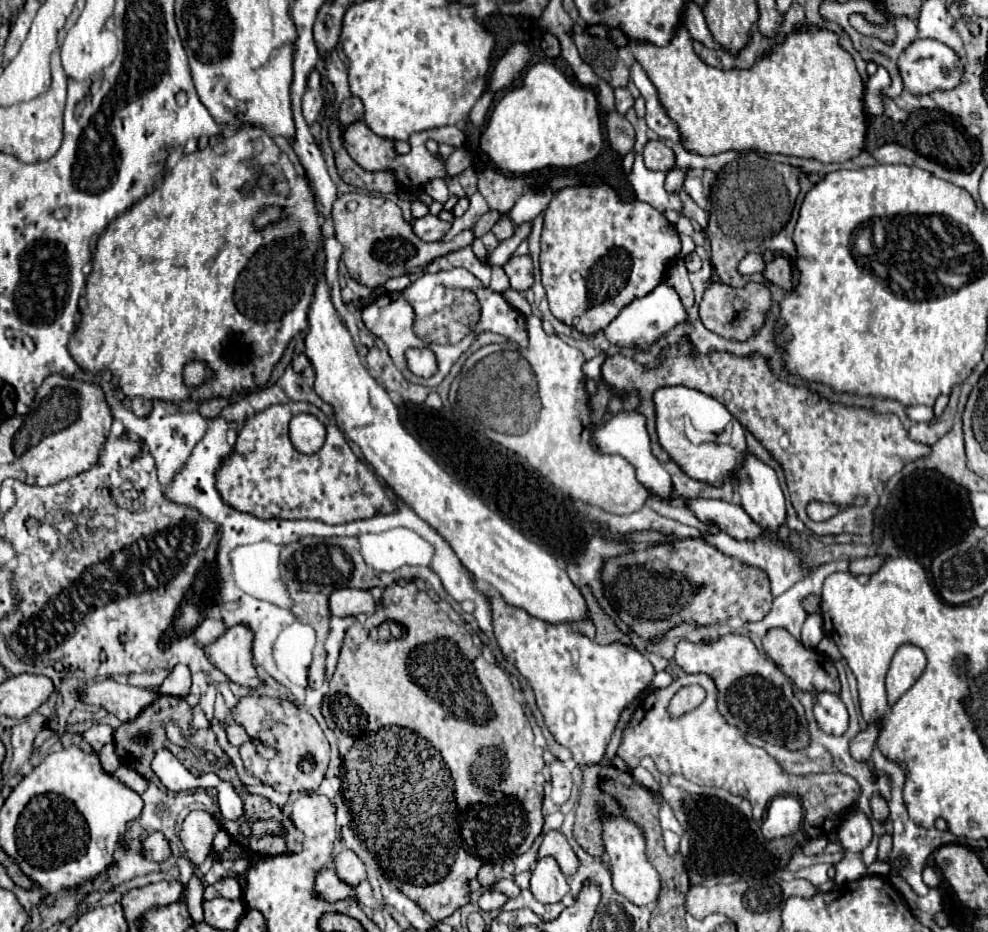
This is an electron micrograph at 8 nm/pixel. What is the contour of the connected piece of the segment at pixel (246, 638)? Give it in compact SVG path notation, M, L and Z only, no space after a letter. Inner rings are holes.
M238 623L228 627L214 643L208 643L206 647L216 647L216 667L230 681L244 687L258 687L260 679L254 667L252 643L254 643L252 629Z

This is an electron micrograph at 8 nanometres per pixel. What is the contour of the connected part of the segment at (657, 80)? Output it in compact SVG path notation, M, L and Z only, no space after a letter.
M678 27L666 47L654 43L630 41L634 59L652 79L666 115L678 125L680 145L698 155L716 155L722 151L762 151L782 153L822 163L844 163L858 157L864 149L868 113L864 109L864 81L848 51L840 47L834 31L818 27L796 27L786 39L766 51L750 69L718 69L704 63L692 49L692 39L684 27Z

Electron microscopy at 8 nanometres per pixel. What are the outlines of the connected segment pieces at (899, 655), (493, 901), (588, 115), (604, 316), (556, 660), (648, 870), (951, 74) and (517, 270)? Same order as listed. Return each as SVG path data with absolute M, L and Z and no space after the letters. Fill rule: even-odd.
M902 645L896 651L886 674L888 705L892 707L922 675L926 667L924 651L914 645Z
M488 889L488 891L482 893L478 905L480 905L482 911L500 911L500 909L504 907L506 899L508 899L508 897L506 897L504 893L496 893L496 891L490 891L490 889Z
M540 61L532 65L522 81L498 101L488 127L480 137L480 147L504 173L530 173L540 167L576 167L586 163L594 159L602 147L596 95L590 89L574 87L552 63Z
M580 185L580 187L566 187L552 197L544 213L540 248L541 282L546 289L552 315L562 323L572 325L580 333L592 335L608 327L608 323L616 319L620 309L626 307L632 299L648 295L664 279L664 267L668 267L680 253L680 237L670 225L670 221L652 205L644 201L630 201L630 203L620 201L610 185L592 185L592 187ZM604 259L606 259L606 291L592 291L590 287L592 269L598 261Z
M490 595L490 601L498 645L506 661L512 661L534 689L550 733L570 749L580 767L600 763L620 713L650 685L656 673L650 661L640 651L622 647L622 643L598 645L574 633L568 623L550 625L534 619L526 611L506 605L498 595Z
M612 817L604 823L602 831L606 855L610 857L610 871L614 881L614 891L624 895L634 905L652 905L658 899L660 893L660 877L656 869L648 863L644 853L644 833L640 827L636 827L630 819L624 817Z
M916 39L898 59L898 67L904 79L904 87L912 95L926 95L936 89L952 89L960 83L960 59L958 55L940 41Z
M510 257L504 265L504 271L510 279L510 287L516 291L526 291L532 287L532 259L526 257Z

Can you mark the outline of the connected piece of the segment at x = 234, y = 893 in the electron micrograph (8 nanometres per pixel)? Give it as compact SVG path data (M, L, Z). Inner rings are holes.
M234 877L220 879L218 883L214 883L214 889L216 889L222 897L226 897L226 899L240 899L240 897L242 897L240 883L238 883L238 879L234 879Z

